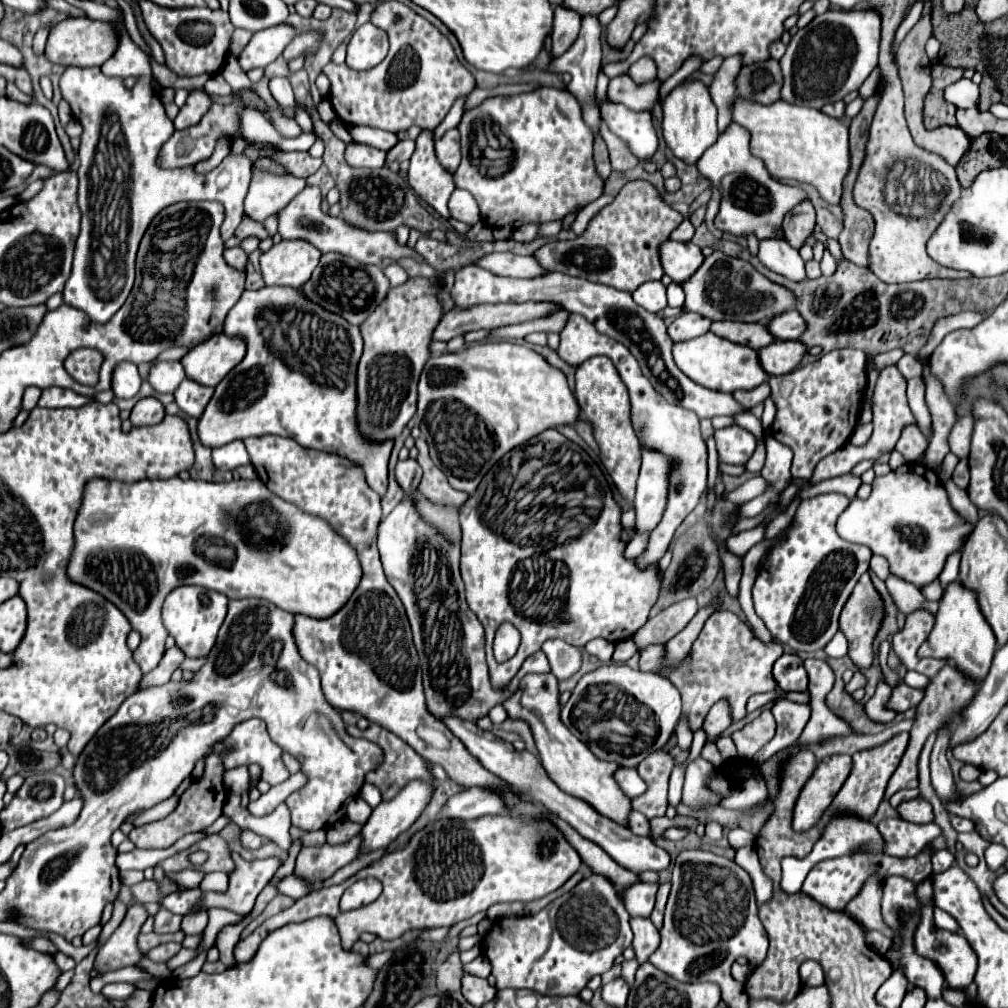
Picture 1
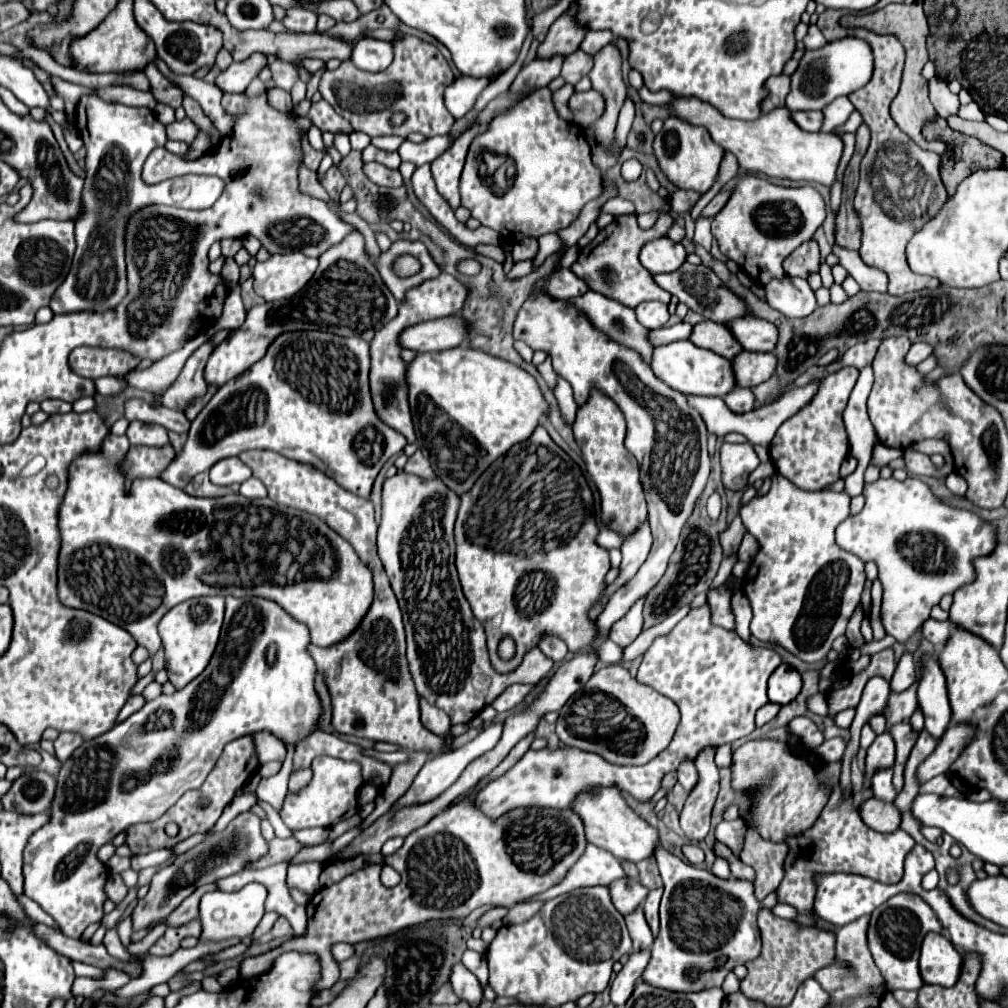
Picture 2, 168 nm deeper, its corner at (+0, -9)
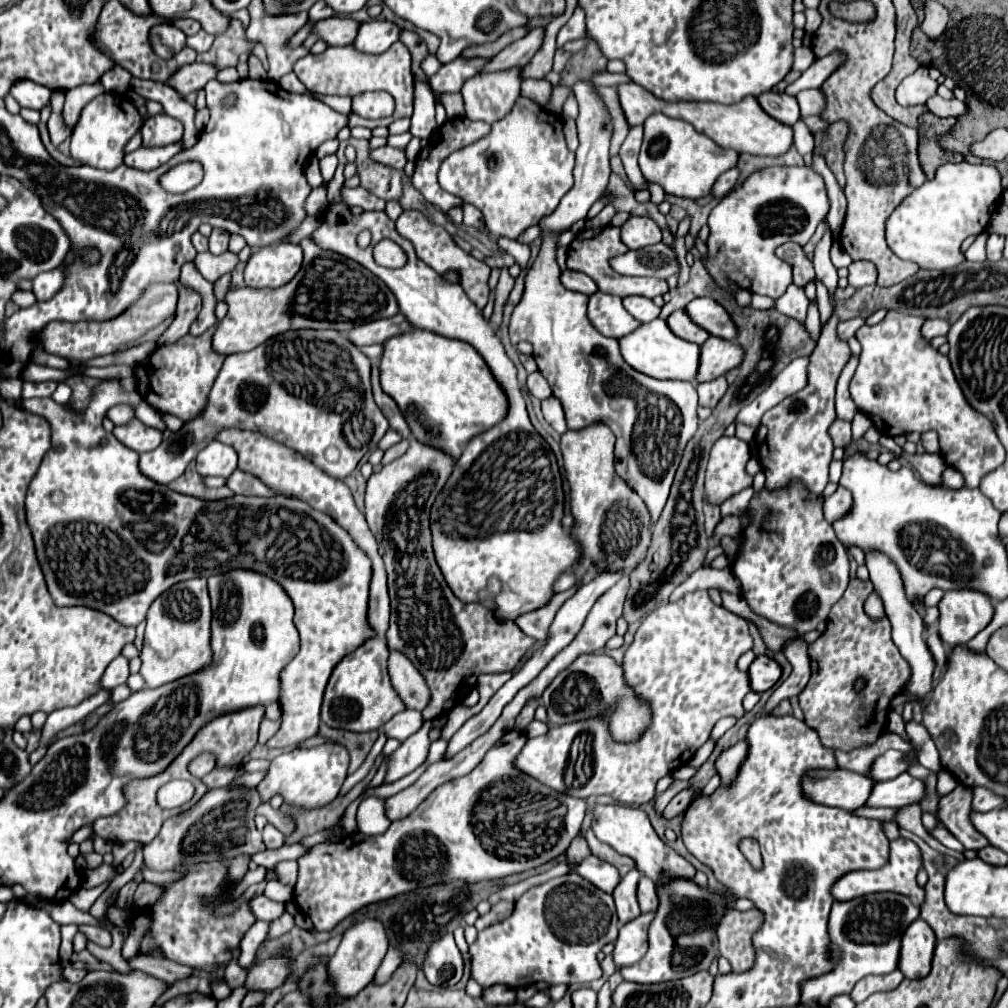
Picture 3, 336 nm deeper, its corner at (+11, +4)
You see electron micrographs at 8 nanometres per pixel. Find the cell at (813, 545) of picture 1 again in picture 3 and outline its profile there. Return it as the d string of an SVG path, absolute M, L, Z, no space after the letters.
M798 481L776 493L762 489L750 501L754 513L752 525L744 531L744 543L732 567L750 609L778 625L792 627L798 633L814 631L820 621L826 621L832 605L842 597L848 585L848 551L842 541L838 541L832 525L824 519L822 503L822 495L806 491Z

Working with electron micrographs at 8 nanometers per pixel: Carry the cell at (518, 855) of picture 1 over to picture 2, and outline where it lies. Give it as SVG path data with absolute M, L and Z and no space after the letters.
M475 794L413 830L399 848L401 852L397 850L385 858L385 864L401 874L401 882L395 888L381 884L379 864L369 864L345 876L341 882L323 888L307 904L305 934L293 936L261 956L243 958L239 974L243 978L265 974L277 954L287 950L315 952L321 960L321 980L317 988L331 988L339 980L339 962L331 954L333 944L359 944L385 938L397 930L431 920L463 920L481 906L511 908L559 884L585 852L587 840L583 822L573 810L517 808L491 820L473 808L473 798Z

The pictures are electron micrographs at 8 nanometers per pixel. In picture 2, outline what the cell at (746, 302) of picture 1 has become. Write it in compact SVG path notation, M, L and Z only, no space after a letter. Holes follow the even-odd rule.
M685 262L685 266L677 272L677 276L675 274L671 274L671 276L669 274L657 274L655 282L663 290L667 290L673 296L677 296L679 302L687 304L693 312L701 314L705 320L711 320L711 322L717 322L717 324L727 324L727 322L731 322L735 318L749 316L749 310L745 310L745 300L741 300L735 292L725 288L723 282L719 280L719 276L711 268L707 268L703 264L701 266L693 266L693 264ZM679 278L681 278L681 282L679 282Z

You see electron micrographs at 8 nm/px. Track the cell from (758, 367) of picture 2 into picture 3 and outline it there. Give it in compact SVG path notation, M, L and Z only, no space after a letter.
M710 337L700 345L700 365L698 365L698 383L712 381L724 375L728 369L734 369L742 363L742 349L734 341Z

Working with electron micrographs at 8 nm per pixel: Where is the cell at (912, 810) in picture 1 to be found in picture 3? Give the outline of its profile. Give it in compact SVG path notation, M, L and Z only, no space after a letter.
M812 769L802 777L802 791L818 805L856 811L866 805L872 781L848 769Z

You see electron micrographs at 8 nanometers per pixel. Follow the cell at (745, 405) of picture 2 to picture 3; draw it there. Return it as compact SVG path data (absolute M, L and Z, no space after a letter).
M718 377L710 383L700 383L696 389L698 389L698 397L700 397L698 403L704 407L714 407L722 399L722 395L726 393L728 383L724 377Z

